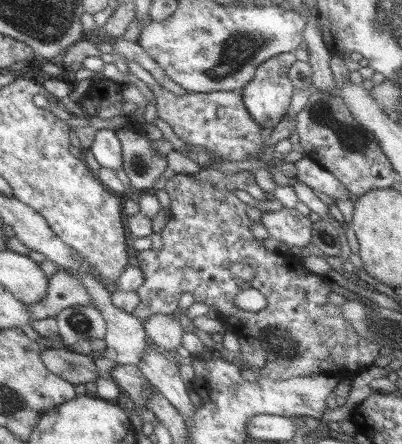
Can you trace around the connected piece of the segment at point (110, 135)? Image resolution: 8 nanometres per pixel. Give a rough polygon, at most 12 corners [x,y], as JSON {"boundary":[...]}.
{"boundary":[[99,130],[90,149],[104,168],[125,165],[123,140]]}

